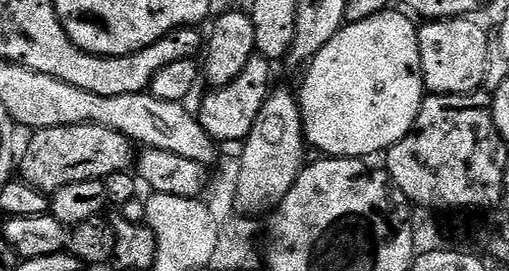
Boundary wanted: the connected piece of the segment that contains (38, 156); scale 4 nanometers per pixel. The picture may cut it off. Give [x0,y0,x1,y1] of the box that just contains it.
[18,124,134,194]

